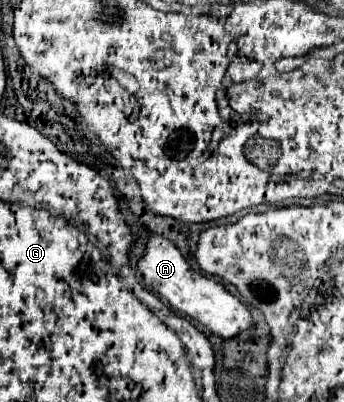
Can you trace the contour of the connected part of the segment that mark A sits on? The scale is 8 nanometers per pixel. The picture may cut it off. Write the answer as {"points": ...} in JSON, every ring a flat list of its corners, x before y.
{"points":[[156,234,150,236,146,244,146,252,138,262,138,270,142,272,146,288,150,288,154,294,166,300,176,312,198,320,202,326,210,328,214,334,222,338,238,336,240,332,248,330,254,324,250,310,212,276,204,276,204,274,200,276,198,272,194,272,188,266,186,258,180,254,180,250,168,238]]}

